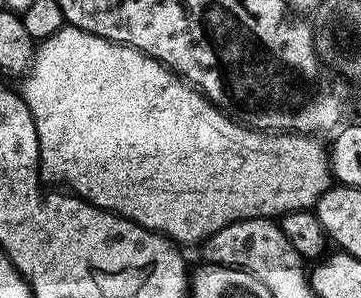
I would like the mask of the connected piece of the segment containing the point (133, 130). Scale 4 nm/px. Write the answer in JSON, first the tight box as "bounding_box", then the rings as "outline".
{"bounding_box":[20,24,332,244],"outline":[[[63,24],[55,34],[37,43],[29,69],[24,74],[24,80],[26,83],[20,87],[20,95],[32,114],[32,120],[35,121],[36,136],[39,138],[41,177],[47,183],[59,182],[57,184],[59,187],[102,210],[118,214],[146,230],[163,234],[175,244],[183,244],[182,242],[201,244],[208,236],[220,232],[220,228],[233,222],[278,220],[288,212],[311,209],[332,185],[330,155],[327,147],[318,143],[317,137],[309,134],[279,134],[264,130],[249,130],[247,126],[241,126],[239,122],[235,122],[225,112],[213,106],[199,90],[194,89],[189,82],[183,82],[177,74],[155,58],[149,58],[136,48],[121,42],[110,42],[107,38],[101,38],[92,32],[84,32],[75,26]]]}

